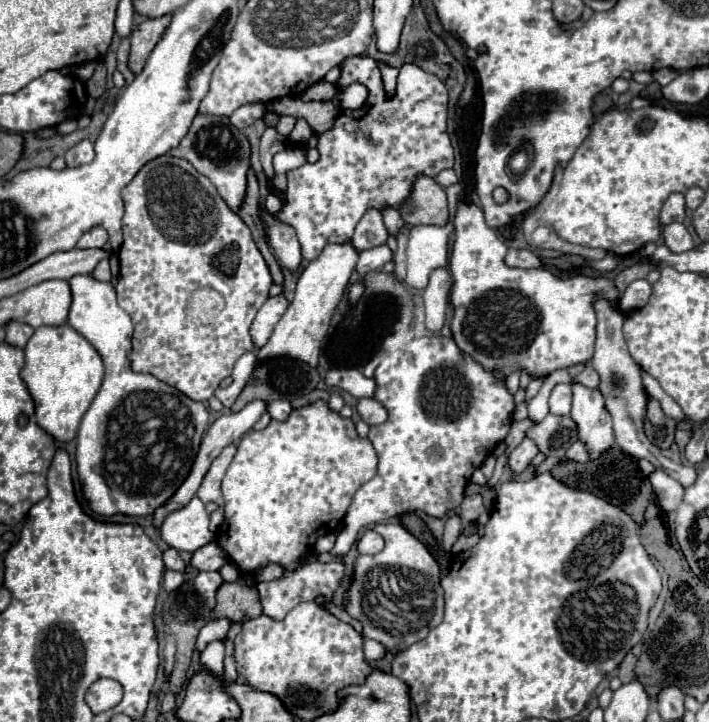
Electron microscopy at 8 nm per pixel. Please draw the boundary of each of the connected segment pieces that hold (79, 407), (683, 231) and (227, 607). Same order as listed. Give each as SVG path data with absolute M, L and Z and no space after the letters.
M41 326L25 346L25 366L21 370L33 400L37 424L55 440L71 442L79 422L103 382L103 360L97 350L73 328Z
M673 222L673 224L665 226L663 228L663 238L665 238L665 244L667 244L669 250L687 252L687 250L693 248L691 234L687 232L687 228L681 222Z
M223 582L217 590L217 618L229 618L231 622L243 622L261 614L259 592L255 586L241 586L237 582Z

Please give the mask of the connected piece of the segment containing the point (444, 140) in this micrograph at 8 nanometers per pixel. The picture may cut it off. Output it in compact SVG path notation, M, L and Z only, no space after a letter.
M353 56L343 60L341 68L343 74L337 86L345 88L353 82L365 84L369 88L367 104L355 112L341 112L333 128L319 136L319 162L305 164L287 174L289 186L285 192L285 204L277 214L281 222L287 222L297 230L301 256L305 260L315 260L327 242L343 242L343 238L353 236L353 230L367 208L381 210L387 204L399 208L399 202L411 194L411 182L417 178L417 174L437 176L443 168L453 168L453 148L447 136L447 88L443 82L439 82L439 78L419 70L417 66L403 66L399 70L395 98L385 100L383 80L373 58Z

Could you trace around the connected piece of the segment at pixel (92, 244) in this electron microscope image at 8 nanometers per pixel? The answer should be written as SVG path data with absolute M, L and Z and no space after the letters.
M97 226L97 228L91 228L89 232L85 232L77 244L77 248L81 250L87 250L87 248L103 248L107 244L107 232Z

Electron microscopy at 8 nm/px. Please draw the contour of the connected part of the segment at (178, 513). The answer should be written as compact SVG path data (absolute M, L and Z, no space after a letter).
M193 496L183 508L169 512L159 530L161 538L171 548L183 552L195 552L215 538L209 530L209 514L205 504L197 496Z

